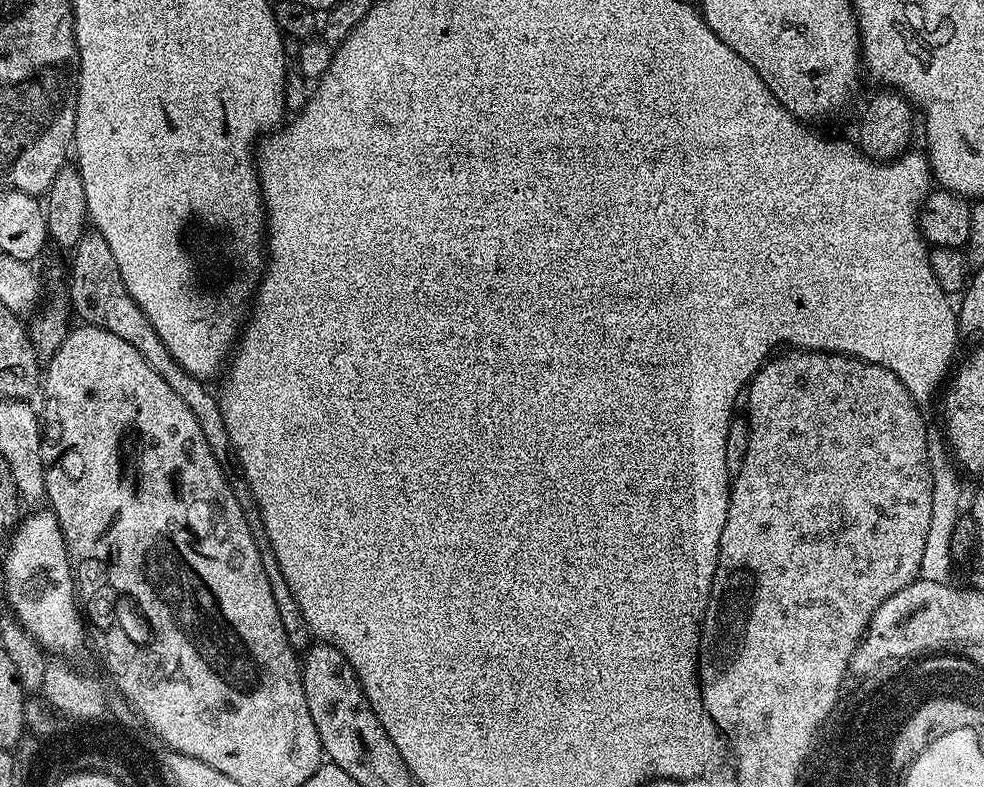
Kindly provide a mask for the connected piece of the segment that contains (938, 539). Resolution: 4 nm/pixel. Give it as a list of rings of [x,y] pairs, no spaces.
[[[936,434],[928,437],[928,464],[932,467],[934,499],[930,509],[930,531],[926,533],[926,546],[922,550],[919,579],[947,584],[953,579],[952,567],[954,567],[950,538],[954,538],[954,526],[958,526],[962,515],[960,507],[963,504],[965,507],[966,498],[964,502],[964,488],[960,485],[961,473],[950,455],[950,449],[947,443]]]

